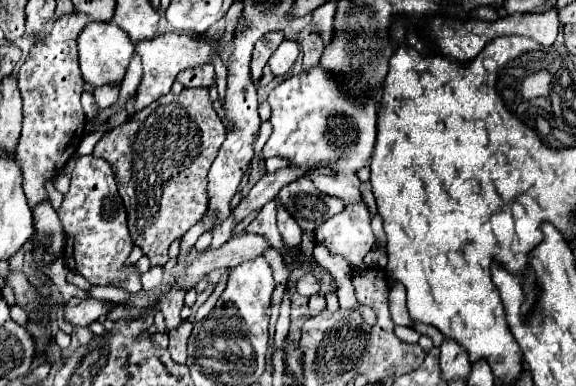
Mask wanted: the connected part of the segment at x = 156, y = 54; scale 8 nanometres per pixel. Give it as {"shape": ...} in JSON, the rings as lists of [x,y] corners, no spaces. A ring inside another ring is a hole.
{"shape":[[[167,32],[163,36],[153,38],[153,40],[143,40],[143,42],[135,44],[135,54],[141,56],[141,64],[143,64],[143,84],[146,84],[146,91],[136,91],[133,114],[158,100],[163,94],[167,94],[171,90],[171,84],[175,82],[175,76],[183,68],[191,68],[191,66],[209,62],[209,54],[213,50],[219,50],[219,44],[217,44],[217,38],[211,38],[205,34],[201,34],[201,38],[207,40],[209,44],[199,42],[195,36],[175,34],[175,32]]]}

